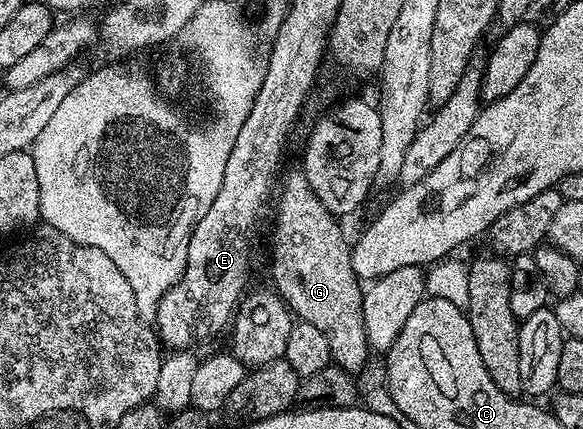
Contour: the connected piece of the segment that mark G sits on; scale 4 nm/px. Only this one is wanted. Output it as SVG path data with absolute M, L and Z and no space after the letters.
M305 169L281 175L278 215L274 218L273 289L290 308L295 319L324 332L333 365L355 376L366 366L372 351L365 334L362 298L364 286L352 268L352 246L337 217L312 192Z

